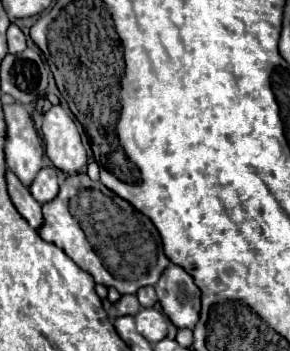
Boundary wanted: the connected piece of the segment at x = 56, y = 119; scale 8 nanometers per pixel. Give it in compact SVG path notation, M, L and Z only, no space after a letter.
M53 105L43 115L45 153L51 163L65 171L77 173L87 165L87 153L75 120L62 105Z

